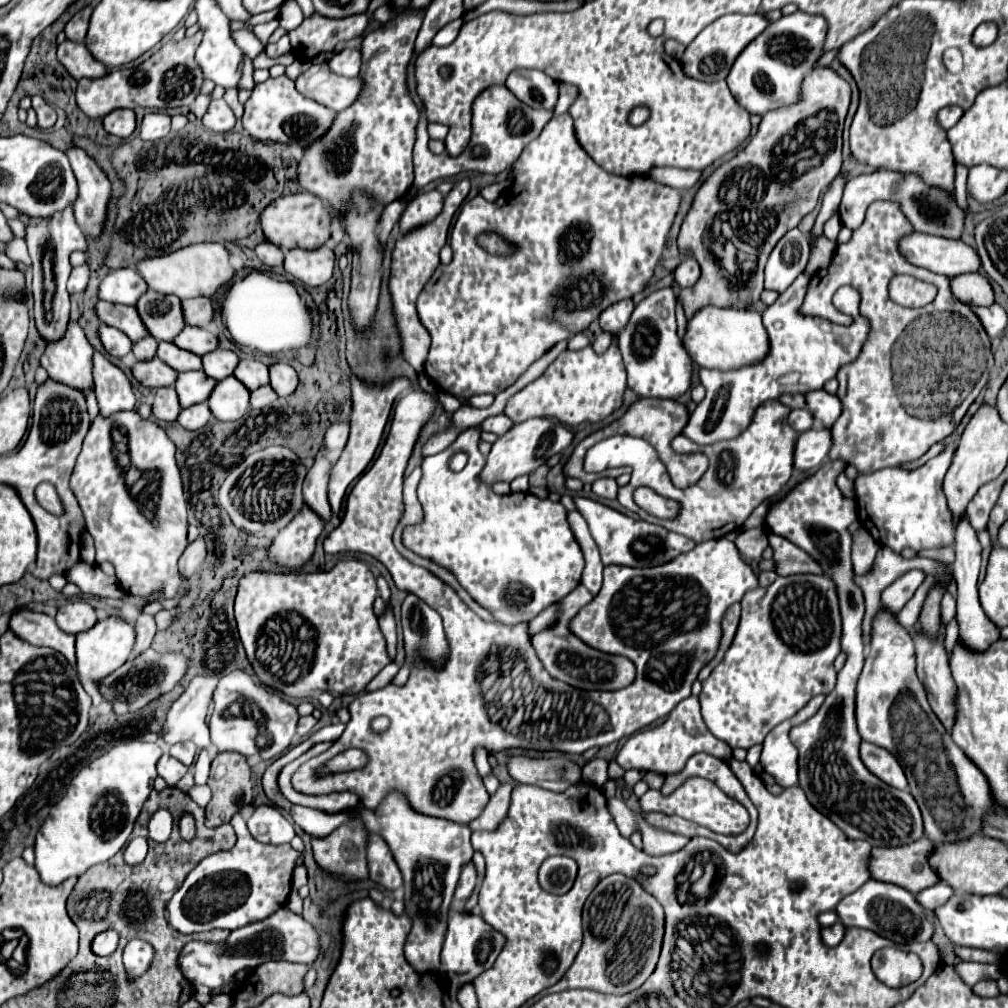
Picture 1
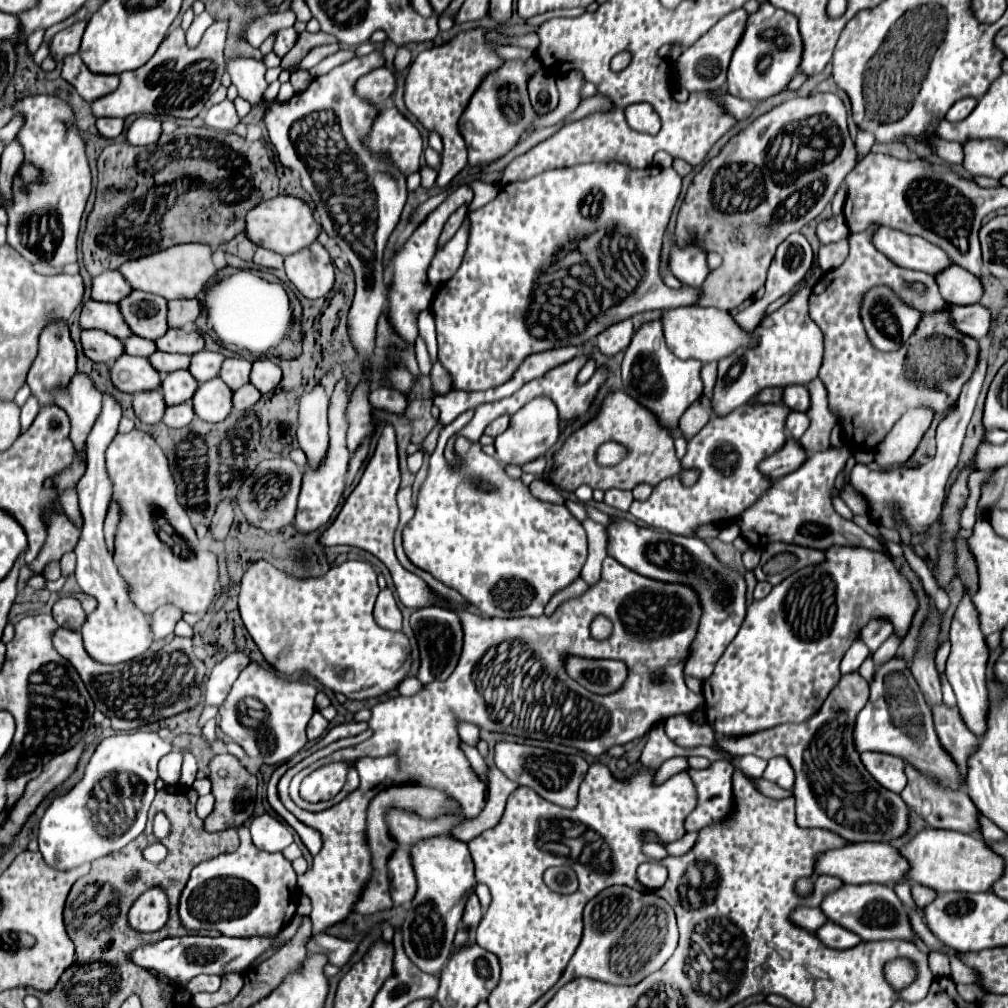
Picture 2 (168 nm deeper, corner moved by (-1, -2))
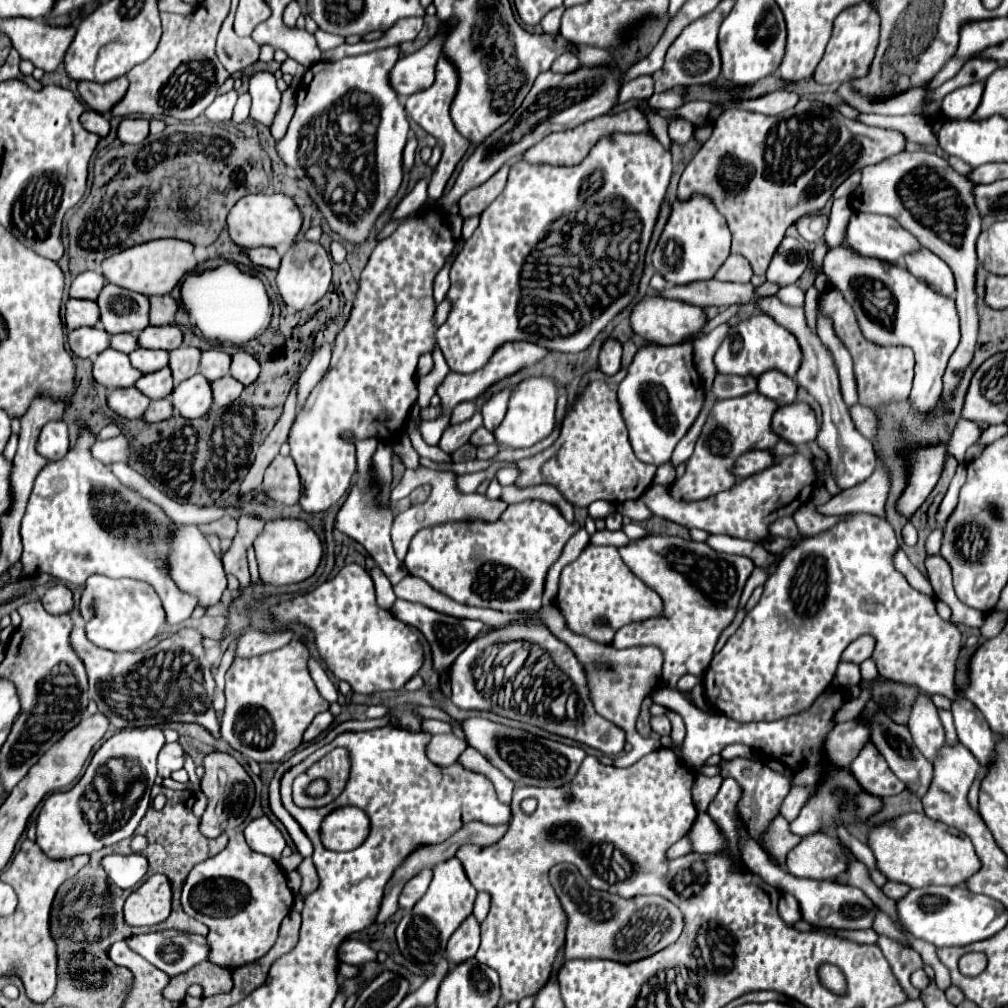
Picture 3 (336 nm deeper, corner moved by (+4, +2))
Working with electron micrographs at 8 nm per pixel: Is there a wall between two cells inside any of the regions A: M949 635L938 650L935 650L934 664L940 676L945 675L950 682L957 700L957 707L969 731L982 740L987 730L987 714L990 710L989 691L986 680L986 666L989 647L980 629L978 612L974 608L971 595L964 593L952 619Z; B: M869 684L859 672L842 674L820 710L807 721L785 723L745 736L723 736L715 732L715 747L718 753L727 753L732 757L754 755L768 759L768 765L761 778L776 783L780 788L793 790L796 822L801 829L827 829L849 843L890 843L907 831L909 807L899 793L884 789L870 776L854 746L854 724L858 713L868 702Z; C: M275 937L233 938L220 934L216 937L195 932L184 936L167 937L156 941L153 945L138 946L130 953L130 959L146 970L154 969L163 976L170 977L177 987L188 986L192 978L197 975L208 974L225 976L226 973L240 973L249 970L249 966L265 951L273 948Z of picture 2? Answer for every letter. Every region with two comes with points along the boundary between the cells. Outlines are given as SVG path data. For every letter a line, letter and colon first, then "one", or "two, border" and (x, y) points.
A: two, border (949, 635), (948, 639), (951, 647), (945, 663), (944, 674)
B: two, border (768, 759), (781, 755), (789, 763), (794, 771), (794, 784), (792, 788)
C: one

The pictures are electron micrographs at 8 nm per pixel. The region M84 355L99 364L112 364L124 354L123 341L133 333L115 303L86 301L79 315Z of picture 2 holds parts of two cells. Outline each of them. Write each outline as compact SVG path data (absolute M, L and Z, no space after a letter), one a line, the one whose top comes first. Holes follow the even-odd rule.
M86 301L79 315L79 324L81 330L99 329L120 341L126 341L133 334L124 322L121 309L115 303Z
M99 329L81 330L80 344L84 355L99 364L112 364L124 354L123 341Z

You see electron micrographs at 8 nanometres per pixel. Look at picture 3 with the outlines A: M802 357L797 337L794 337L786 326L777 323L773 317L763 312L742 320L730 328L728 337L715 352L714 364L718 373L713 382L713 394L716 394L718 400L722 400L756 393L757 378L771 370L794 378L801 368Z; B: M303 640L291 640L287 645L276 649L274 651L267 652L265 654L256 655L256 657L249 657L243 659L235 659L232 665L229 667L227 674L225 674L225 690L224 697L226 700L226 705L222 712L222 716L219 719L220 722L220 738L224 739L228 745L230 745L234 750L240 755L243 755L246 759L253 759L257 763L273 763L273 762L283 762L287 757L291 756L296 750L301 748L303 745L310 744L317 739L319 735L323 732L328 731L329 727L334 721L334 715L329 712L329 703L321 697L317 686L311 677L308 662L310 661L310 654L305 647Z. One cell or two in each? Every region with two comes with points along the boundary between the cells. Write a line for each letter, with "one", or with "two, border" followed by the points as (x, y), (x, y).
A: two, border (718, 373), (740, 376), (749, 375), (756, 378)
B: two, border (327, 710), (322, 710), (310, 721), (302, 735), (303, 744)

